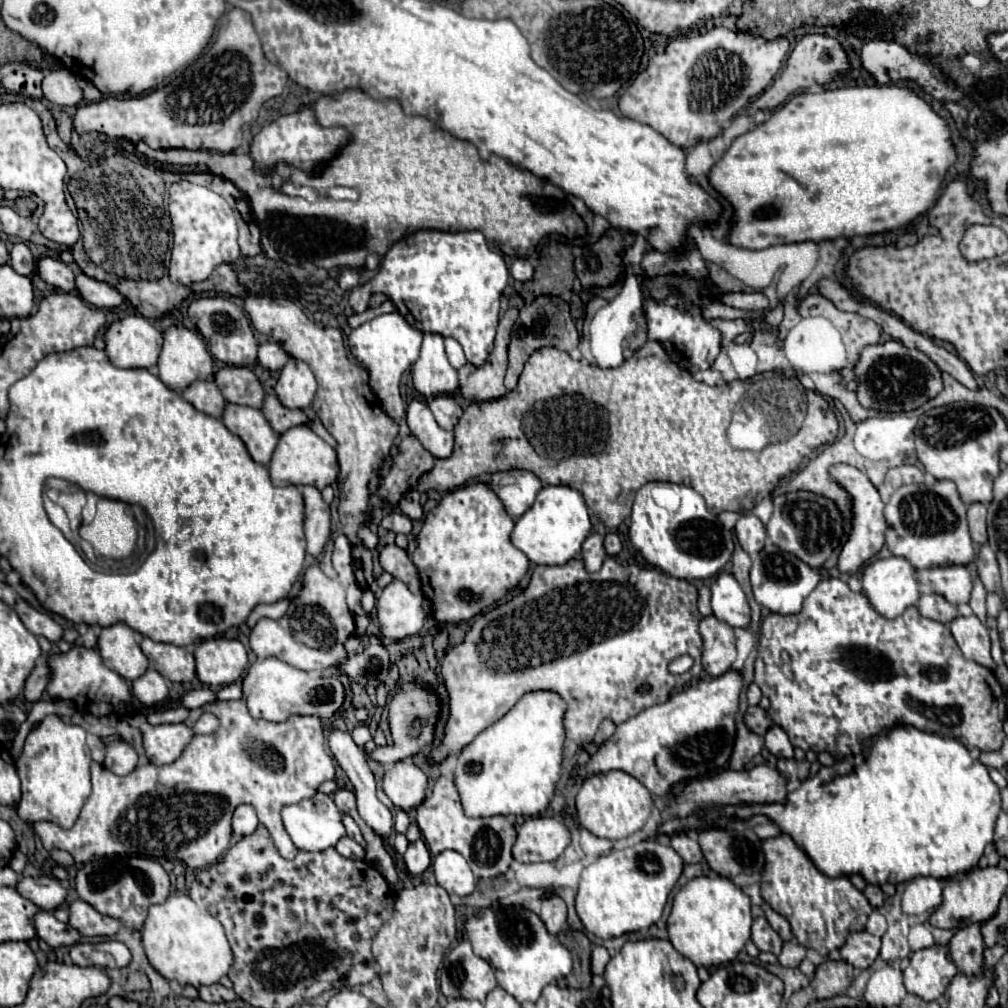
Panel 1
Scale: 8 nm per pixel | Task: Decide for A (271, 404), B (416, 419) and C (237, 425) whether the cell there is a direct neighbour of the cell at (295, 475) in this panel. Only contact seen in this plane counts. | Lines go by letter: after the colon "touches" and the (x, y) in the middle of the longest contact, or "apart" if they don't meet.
A: touches (294, 426)
B: apart
C: touches (274, 450)

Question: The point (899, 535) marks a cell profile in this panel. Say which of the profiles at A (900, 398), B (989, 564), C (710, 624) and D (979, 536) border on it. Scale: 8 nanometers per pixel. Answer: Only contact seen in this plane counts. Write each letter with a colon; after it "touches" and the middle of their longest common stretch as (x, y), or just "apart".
A: apart
B: touches (976, 557)
C: apart
D: touches (969, 529)

